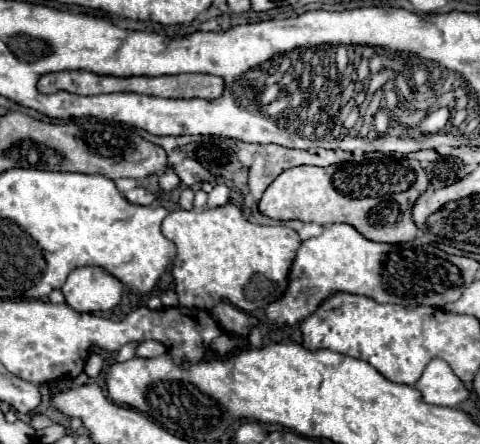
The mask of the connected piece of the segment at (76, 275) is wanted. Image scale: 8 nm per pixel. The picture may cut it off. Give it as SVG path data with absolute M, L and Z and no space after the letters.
M102 267L74 269L62 285L66 303L78 313L110 311L120 303L122 291L124 285Z

